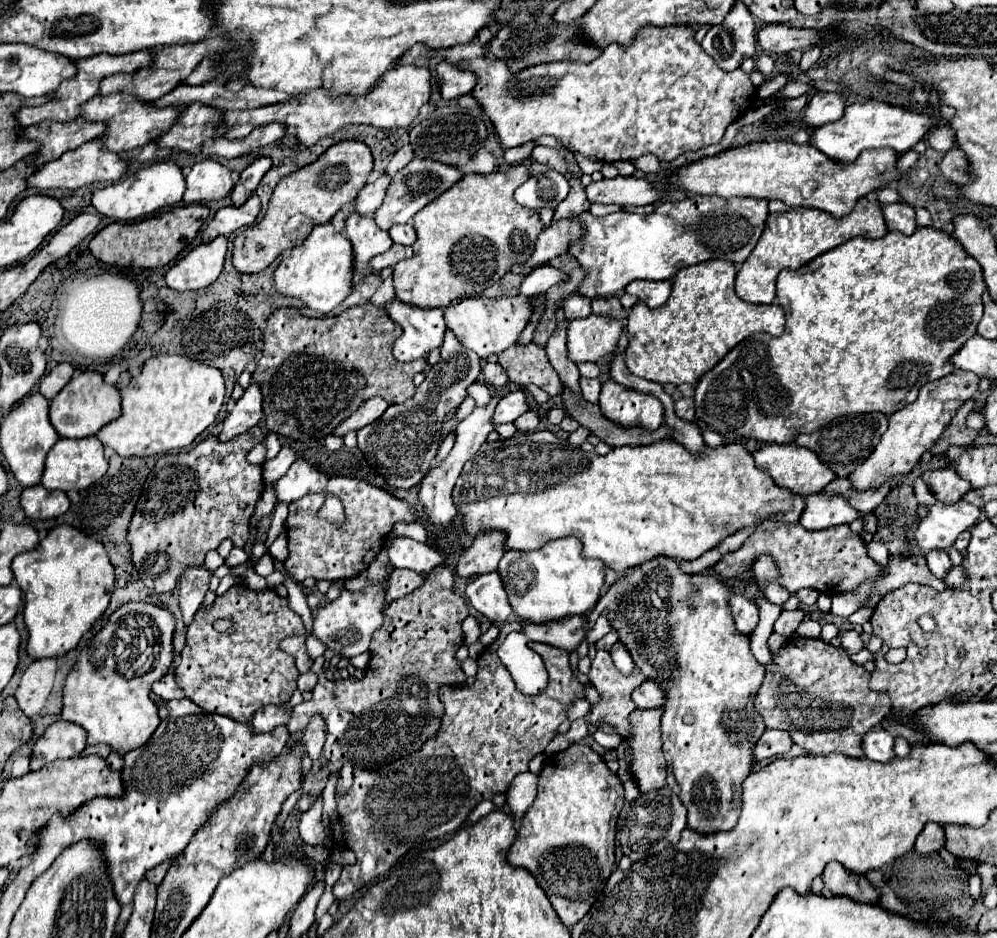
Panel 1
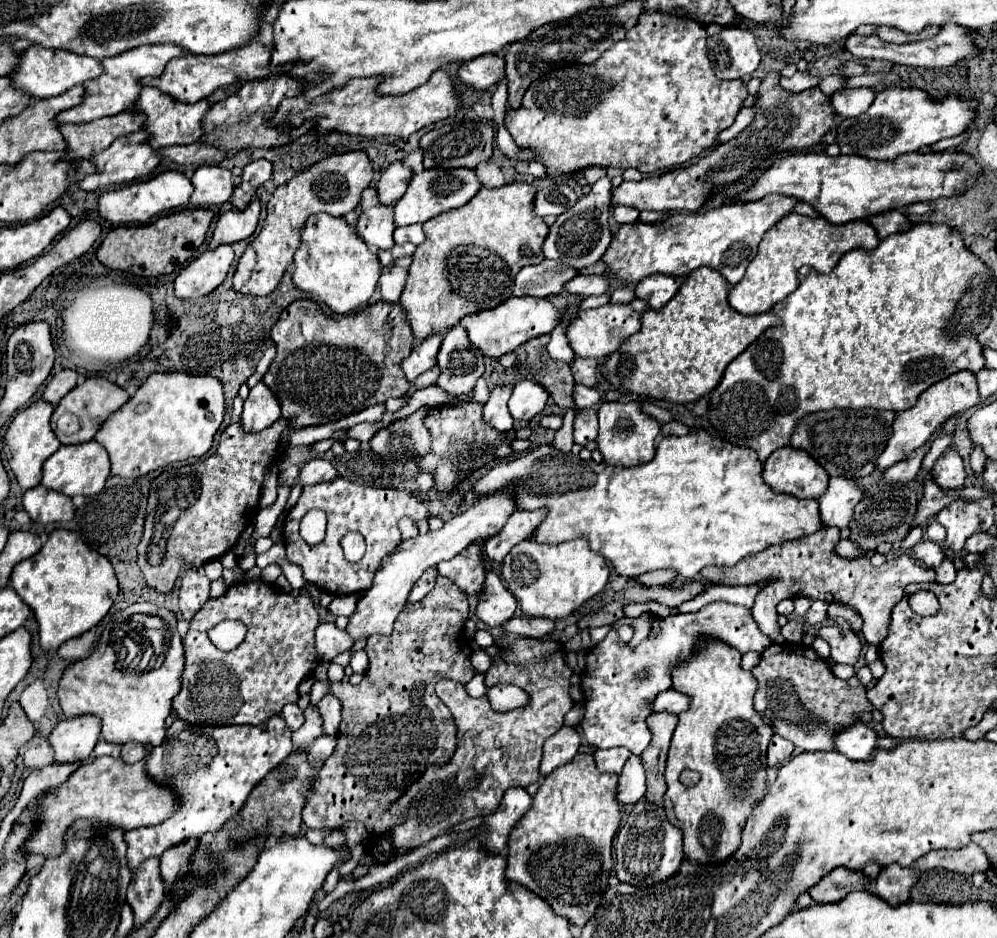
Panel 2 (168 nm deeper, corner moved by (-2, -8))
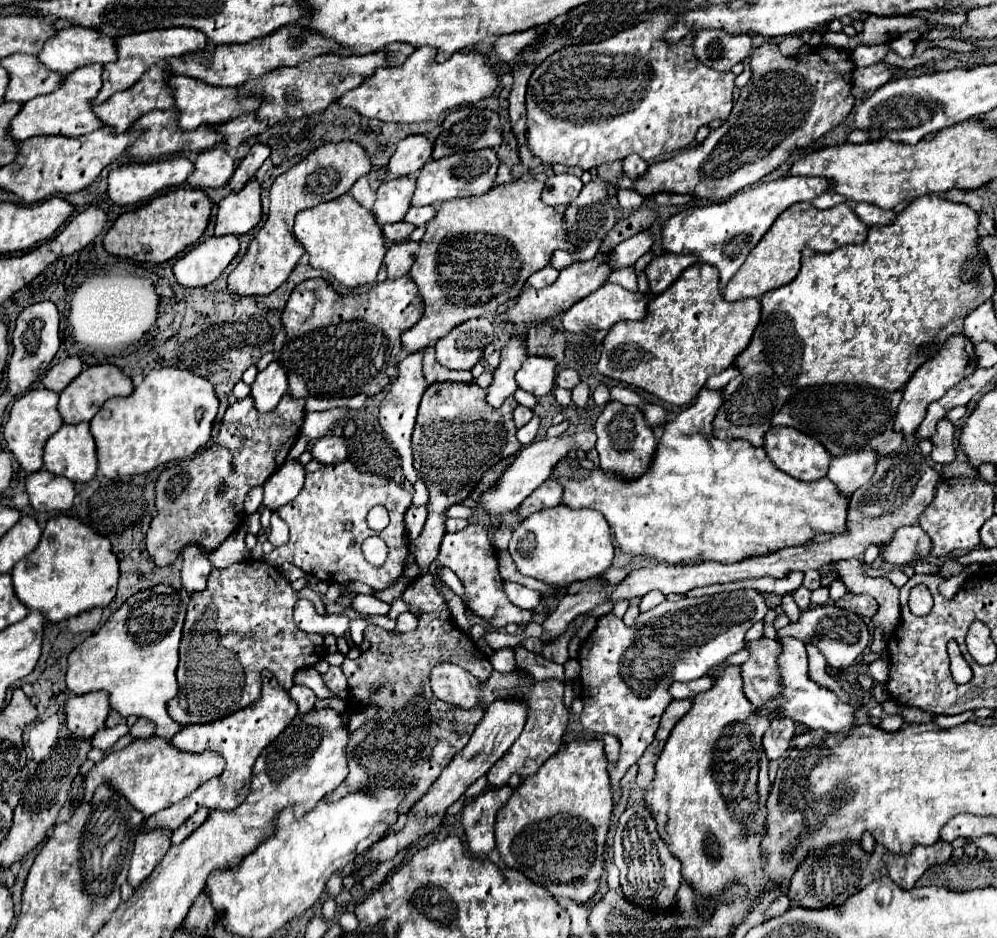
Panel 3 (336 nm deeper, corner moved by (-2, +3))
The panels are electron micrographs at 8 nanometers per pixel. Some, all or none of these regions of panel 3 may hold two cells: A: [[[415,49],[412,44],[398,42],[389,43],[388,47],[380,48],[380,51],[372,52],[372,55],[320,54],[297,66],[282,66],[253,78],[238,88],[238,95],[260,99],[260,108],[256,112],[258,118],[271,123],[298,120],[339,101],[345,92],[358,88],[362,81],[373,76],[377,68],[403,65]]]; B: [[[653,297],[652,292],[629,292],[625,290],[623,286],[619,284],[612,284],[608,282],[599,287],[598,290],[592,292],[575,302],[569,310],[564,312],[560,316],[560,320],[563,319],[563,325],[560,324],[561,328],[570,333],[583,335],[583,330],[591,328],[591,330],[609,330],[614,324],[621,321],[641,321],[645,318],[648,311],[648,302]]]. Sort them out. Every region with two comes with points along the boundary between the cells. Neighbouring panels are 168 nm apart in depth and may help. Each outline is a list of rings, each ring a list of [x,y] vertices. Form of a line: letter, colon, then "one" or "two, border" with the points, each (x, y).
A: one
B: one

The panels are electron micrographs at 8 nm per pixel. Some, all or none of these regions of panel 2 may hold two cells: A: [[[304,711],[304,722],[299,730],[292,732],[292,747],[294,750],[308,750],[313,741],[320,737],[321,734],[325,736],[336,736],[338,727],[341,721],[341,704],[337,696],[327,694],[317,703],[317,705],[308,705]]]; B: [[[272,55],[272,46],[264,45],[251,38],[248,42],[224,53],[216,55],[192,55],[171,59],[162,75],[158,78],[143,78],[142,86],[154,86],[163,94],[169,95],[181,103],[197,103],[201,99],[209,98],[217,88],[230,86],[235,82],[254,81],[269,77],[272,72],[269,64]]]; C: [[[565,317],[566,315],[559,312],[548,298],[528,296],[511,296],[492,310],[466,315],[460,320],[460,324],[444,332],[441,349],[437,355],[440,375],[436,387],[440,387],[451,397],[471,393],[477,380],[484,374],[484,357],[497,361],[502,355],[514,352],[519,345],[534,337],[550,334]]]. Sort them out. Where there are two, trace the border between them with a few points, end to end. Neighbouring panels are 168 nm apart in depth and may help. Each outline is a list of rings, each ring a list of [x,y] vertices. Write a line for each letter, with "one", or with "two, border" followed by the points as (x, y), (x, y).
A: two, border (315, 705), (320, 719), (324, 733)
B: one
C: two, border (460, 323), (466, 332), (468, 340), (484, 356)

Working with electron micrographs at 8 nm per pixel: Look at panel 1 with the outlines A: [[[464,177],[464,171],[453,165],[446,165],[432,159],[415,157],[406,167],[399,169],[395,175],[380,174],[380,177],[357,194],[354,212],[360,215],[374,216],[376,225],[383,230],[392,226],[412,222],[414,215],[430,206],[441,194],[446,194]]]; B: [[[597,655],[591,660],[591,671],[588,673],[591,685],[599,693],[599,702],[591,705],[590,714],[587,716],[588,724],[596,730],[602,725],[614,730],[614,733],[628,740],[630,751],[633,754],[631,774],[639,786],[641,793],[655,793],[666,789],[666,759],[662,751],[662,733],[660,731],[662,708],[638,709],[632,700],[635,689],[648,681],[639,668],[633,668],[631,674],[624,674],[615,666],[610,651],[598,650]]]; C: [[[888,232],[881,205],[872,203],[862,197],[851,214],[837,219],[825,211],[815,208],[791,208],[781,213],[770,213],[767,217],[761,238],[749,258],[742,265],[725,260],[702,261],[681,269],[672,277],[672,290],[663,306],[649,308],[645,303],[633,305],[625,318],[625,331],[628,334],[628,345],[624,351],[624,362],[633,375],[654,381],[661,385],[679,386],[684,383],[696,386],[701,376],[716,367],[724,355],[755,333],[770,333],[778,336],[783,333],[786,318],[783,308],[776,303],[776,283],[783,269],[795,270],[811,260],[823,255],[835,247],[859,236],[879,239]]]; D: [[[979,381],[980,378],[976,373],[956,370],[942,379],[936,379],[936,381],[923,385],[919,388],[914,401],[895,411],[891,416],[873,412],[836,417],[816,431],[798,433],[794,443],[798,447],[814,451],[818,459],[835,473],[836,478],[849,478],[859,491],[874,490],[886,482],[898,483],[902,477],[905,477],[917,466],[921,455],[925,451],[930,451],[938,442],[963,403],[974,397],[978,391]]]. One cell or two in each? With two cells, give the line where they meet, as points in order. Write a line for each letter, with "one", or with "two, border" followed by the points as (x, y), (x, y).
A: two, border (392, 176), (386, 188), (384, 198), (373, 213), (374, 215)
B: two, border (635, 707), (629, 715), (633, 736), (628, 740)
C: two, border (737, 266), (733, 287), (735, 293), (740, 298), (752, 303), (775, 301)
D: two, border (888, 416), (887, 427), (874, 449), (849, 477)

